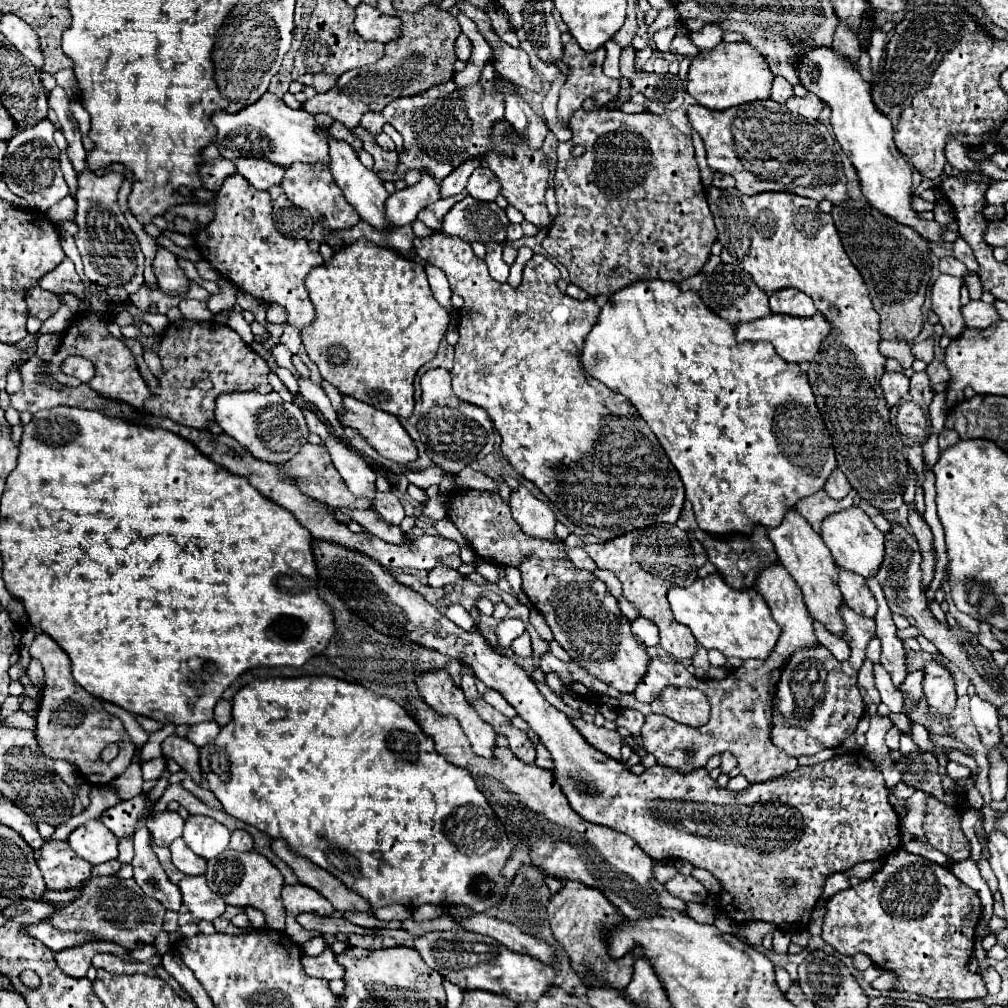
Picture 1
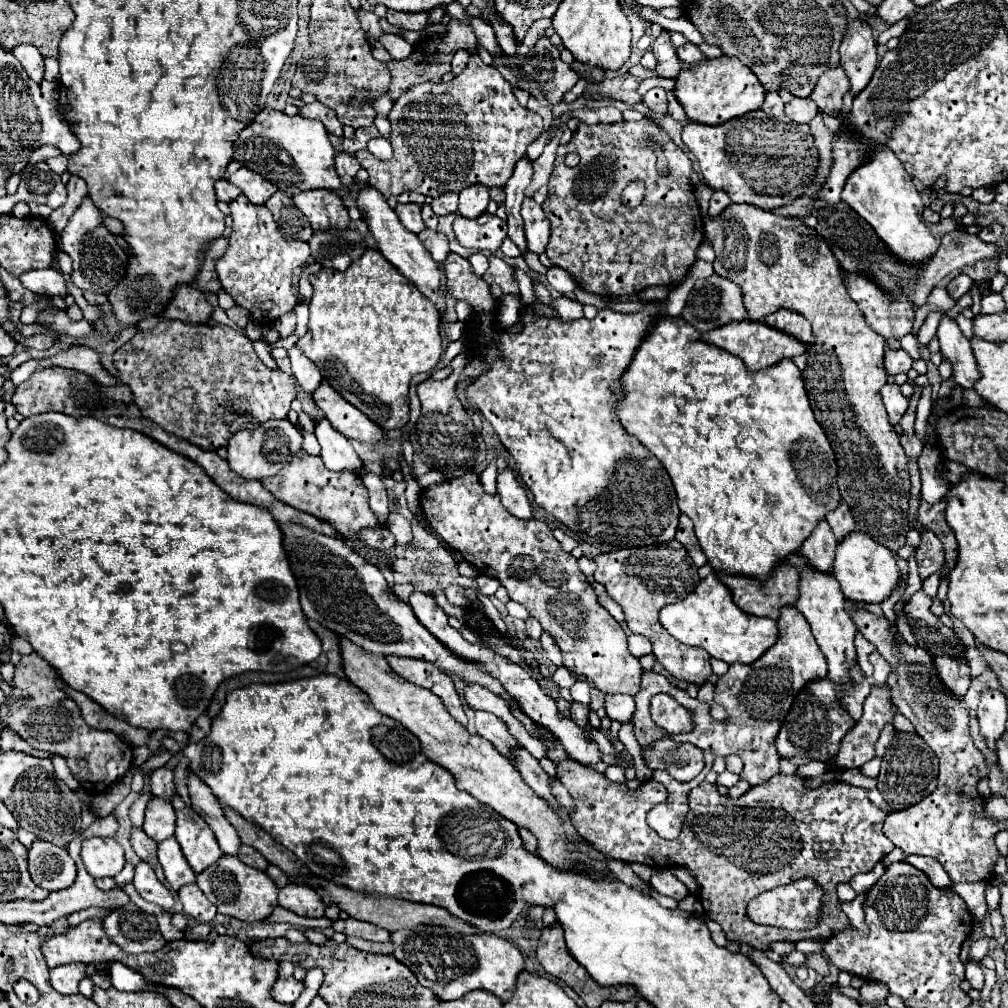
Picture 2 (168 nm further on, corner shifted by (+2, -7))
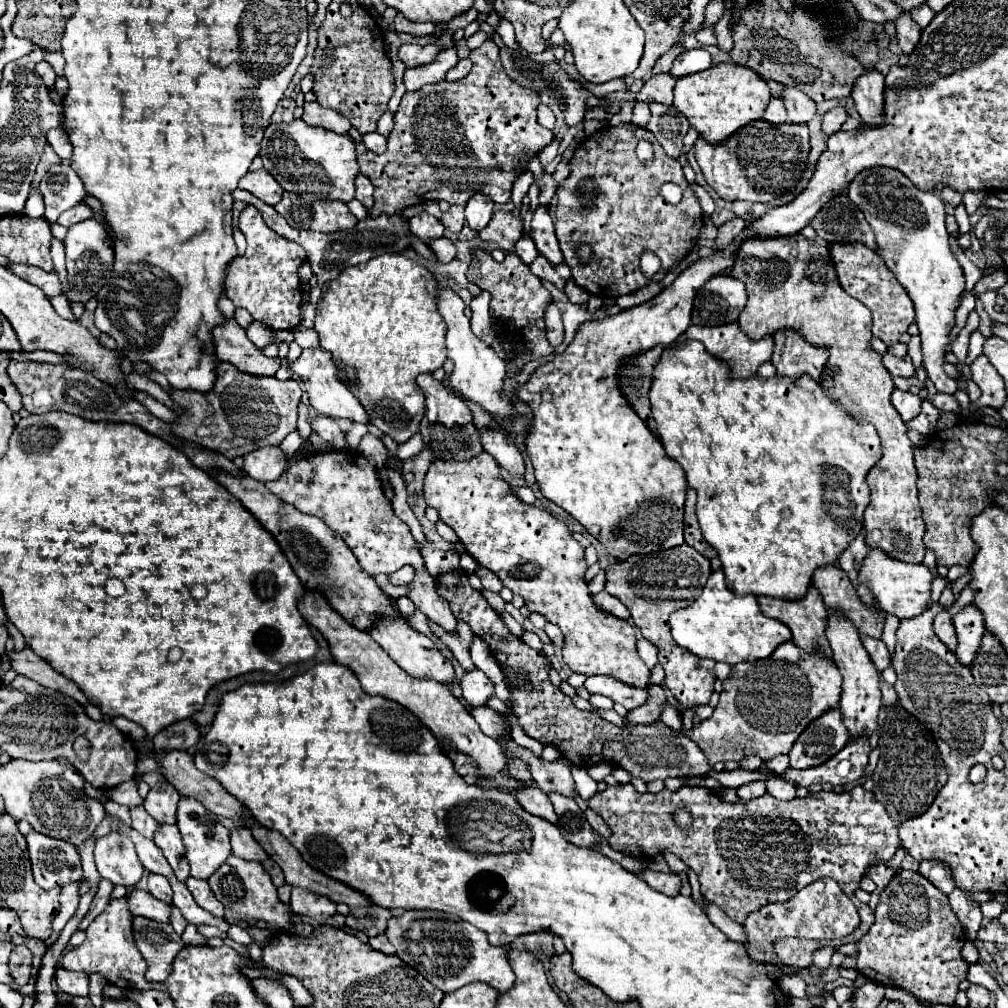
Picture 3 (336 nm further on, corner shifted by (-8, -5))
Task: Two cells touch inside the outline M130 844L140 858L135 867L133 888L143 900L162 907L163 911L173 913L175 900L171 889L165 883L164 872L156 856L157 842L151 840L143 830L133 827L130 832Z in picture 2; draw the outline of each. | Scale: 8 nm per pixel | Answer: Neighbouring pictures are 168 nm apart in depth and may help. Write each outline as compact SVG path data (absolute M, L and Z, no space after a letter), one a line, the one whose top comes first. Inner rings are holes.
M136 827L130 832L130 844L134 848L134 852L138 854L140 861L147 862L152 866L156 877L160 882L165 883L164 872L157 859L157 842L151 840L143 830Z
M140 861L135 867L133 888L138 891L143 900L162 907L163 911L173 913L175 900L171 889L167 887L166 883L158 880L154 869L147 862Z

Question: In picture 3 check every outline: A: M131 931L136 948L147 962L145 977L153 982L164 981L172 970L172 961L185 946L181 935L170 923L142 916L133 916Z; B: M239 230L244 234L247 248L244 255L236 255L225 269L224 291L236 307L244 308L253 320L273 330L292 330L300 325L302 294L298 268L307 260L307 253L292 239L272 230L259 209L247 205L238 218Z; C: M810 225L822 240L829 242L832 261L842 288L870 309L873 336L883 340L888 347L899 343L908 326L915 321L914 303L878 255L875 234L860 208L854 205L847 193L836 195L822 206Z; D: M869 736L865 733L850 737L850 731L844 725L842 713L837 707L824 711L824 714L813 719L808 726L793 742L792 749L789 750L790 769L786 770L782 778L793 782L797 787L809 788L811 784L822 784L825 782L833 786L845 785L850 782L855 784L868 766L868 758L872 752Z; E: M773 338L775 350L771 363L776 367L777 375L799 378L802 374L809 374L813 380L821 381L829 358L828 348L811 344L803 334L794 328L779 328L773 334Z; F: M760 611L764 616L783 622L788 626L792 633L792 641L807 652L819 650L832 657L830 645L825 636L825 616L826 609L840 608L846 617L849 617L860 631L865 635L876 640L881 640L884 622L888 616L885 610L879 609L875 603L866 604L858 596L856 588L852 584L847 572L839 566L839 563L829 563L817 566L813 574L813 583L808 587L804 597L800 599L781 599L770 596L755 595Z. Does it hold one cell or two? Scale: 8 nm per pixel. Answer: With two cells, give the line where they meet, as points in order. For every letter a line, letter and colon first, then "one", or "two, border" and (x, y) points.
A: one
B: one
C: two, border (830, 245), (833, 242), (852, 242), (858, 240), (863, 245), (876, 251)
D: two, border (851, 738), (837, 753), (821, 764), (803, 769), (791, 767)
E: one
F: two, border (813, 582), (820, 595), (826, 608)

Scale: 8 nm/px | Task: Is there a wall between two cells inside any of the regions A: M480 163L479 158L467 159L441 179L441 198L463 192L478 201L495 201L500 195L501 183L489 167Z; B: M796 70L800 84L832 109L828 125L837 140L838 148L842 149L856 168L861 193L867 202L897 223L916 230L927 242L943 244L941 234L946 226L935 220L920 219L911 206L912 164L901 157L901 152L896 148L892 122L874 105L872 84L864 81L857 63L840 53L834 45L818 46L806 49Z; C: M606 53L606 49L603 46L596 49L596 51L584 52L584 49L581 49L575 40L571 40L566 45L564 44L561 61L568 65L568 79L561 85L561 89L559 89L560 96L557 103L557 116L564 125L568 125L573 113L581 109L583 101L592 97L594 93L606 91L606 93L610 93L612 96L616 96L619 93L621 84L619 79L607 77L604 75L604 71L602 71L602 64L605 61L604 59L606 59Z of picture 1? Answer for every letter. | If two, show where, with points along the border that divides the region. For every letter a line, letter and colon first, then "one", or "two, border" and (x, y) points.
A: two, border (479, 166), (467, 178), (464, 188), (465, 192)
B: one
C: one

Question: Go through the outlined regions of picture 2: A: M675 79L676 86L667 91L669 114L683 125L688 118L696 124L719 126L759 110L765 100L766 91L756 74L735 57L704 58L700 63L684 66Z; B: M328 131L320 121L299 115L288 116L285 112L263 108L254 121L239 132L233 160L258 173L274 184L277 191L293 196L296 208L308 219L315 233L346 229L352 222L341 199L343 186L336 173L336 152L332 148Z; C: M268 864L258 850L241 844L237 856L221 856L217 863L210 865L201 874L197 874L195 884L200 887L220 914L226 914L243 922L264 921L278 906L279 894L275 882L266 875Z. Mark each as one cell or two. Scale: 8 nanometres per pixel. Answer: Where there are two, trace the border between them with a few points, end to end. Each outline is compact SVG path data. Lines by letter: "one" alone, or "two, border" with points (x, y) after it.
A: two, border (673, 90), (675, 99), (687, 117)
B: two, border (339, 192), (325, 188), (315, 188), (301, 191), (293, 197)
C: two, border (236, 857), (249, 866), (265, 871)

